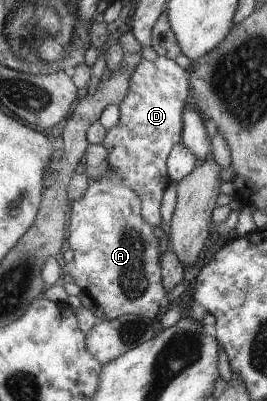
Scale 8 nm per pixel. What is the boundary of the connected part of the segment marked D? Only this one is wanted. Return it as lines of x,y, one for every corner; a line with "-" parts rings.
158,56
154,61
141,59
130,74
126,95
118,105
120,117
112,129
105,131
104,139
100,141
106,149
106,161
112,175
136,192
141,201
140,217
152,227
163,226
160,218
160,200
165,186
169,184
165,163
172,145
181,141
182,109
190,98
188,78
188,70
167,57

